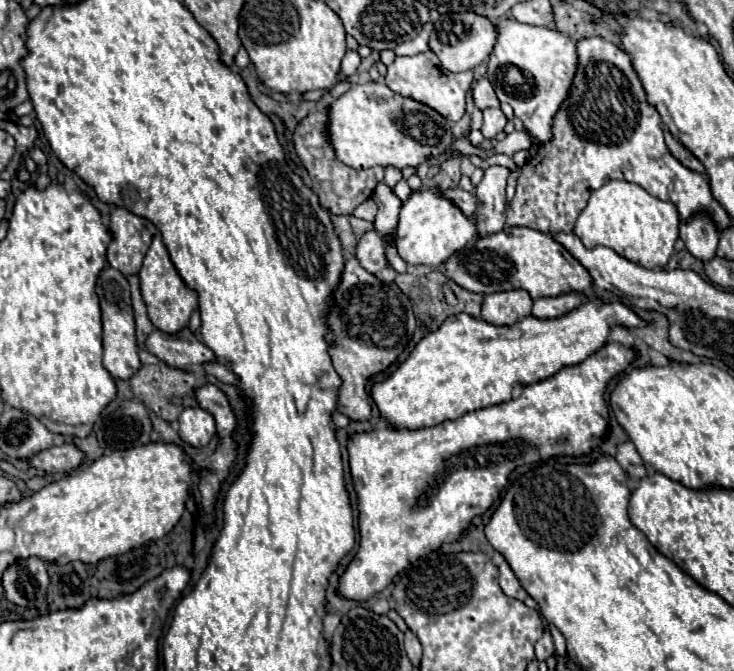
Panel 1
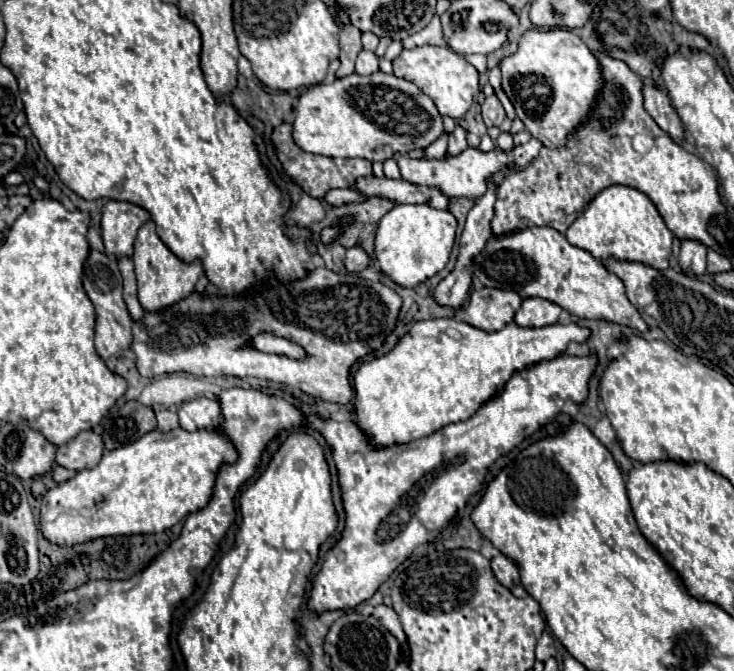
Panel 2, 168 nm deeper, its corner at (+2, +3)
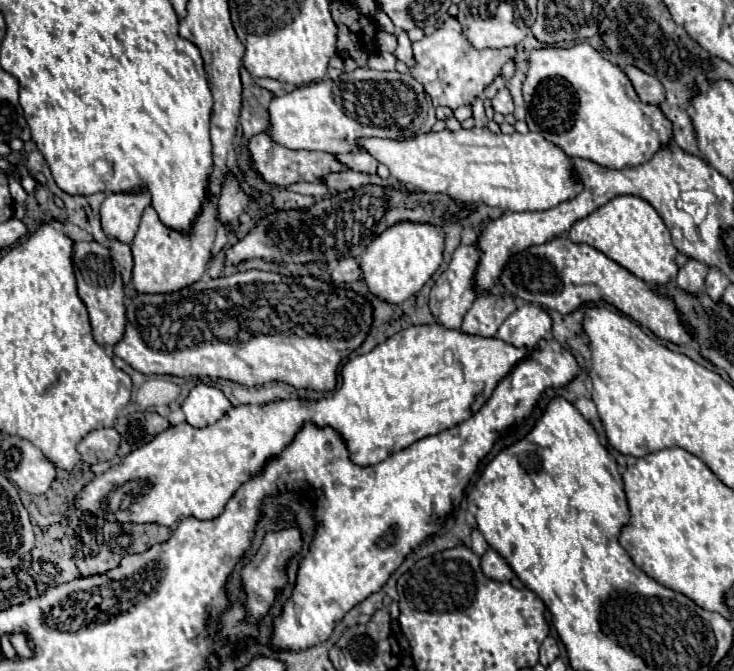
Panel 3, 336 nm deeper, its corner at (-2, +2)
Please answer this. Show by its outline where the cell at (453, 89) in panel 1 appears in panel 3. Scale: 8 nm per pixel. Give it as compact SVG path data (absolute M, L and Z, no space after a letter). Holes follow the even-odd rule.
M456 18L446 20L446 24L436 30L432 36L424 36L424 40L414 42L414 66L410 66L410 74L424 86L434 106L448 106L452 110L472 104L484 88L500 74L502 66L514 58L514 48L502 50L476 50L472 48L460 32L460 24Z

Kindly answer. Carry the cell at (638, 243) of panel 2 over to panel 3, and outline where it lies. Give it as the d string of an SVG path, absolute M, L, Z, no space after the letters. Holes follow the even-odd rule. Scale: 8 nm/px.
M616 196L608 204L600 206L586 218L578 220L570 228L570 240L588 244L602 254L606 254L610 260L632 272L634 276L642 278L644 282L652 284L664 284L676 278L678 266L674 262L678 250L670 240L670 232L658 212L640 196Z

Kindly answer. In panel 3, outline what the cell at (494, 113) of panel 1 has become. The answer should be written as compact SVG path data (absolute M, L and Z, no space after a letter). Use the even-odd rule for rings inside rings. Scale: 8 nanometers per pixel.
M506 88L500 90L500 92L492 98L492 108L494 108L494 112L500 112L500 114L512 114L514 104L512 104L512 96L510 96L510 92L508 92Z

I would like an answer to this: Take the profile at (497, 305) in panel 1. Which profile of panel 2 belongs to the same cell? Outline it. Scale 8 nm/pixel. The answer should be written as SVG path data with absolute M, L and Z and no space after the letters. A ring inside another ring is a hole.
M484 287L474 291L470 297L470 305L464 309L464 321L482 331L500 331L508 323L512 323L514 313L522 305L522 299L516 291L490 289Z

